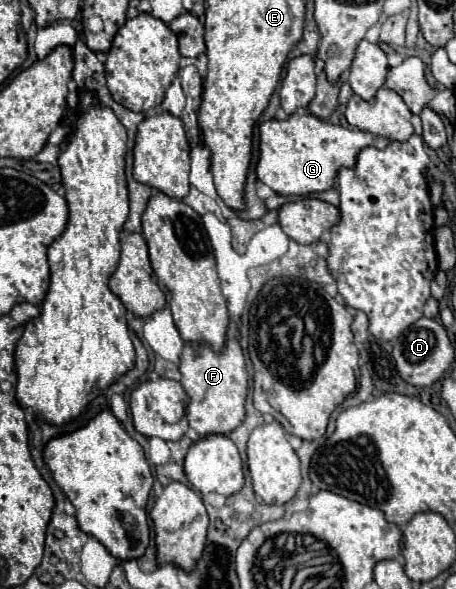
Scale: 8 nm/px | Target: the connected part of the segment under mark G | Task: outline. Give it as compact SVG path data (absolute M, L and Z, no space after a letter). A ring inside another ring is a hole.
M292 113L284 121L268 121L260 125L260 161L258 179L280 195L310 195L328 191L342 167L356 165L356 157L364 147L384 149L390 141L360 129L346 129L330 121L320 121L310 113Z

